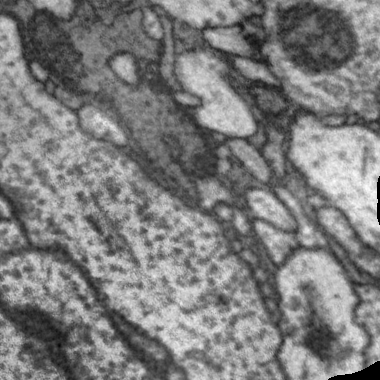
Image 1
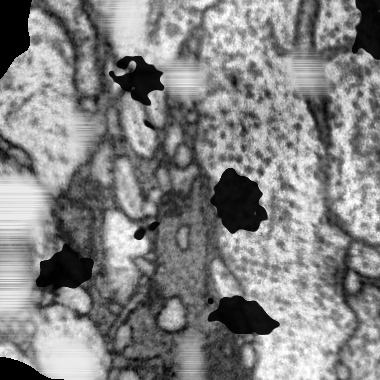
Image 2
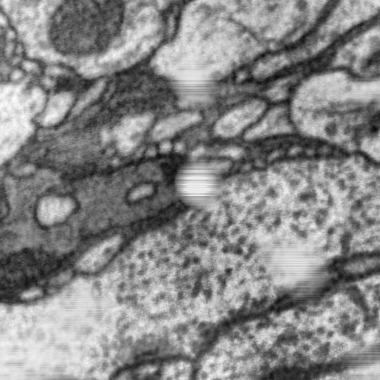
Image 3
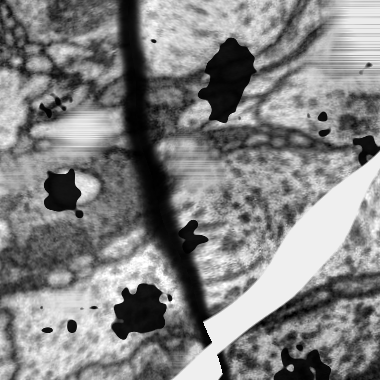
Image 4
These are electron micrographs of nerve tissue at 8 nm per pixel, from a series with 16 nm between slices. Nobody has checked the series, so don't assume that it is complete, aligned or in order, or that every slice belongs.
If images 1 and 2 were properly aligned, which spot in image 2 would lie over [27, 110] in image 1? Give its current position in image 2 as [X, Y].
[280, 334]

